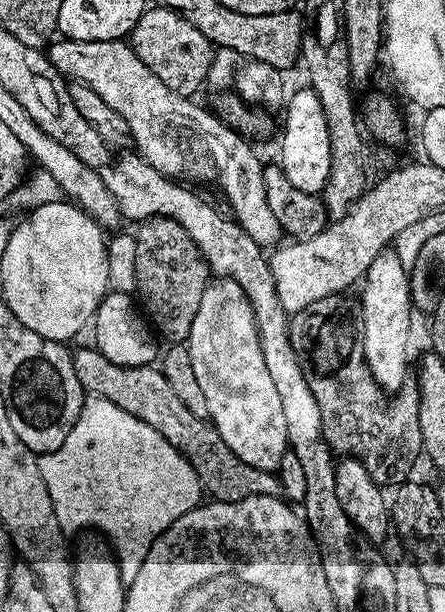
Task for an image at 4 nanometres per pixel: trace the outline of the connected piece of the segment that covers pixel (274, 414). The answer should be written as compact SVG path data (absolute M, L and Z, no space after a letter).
M209 281L193 319L188 347L193 371L208 402L209 421L228 442L228 450L256 470L277 473L288 451L284 406L280 406L280 393L264 362L254 308L236 281Z

